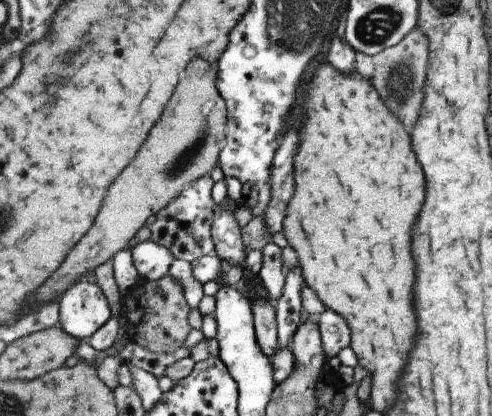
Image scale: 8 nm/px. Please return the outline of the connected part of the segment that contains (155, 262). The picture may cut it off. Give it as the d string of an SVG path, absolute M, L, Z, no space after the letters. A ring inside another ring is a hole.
M147 240L138 244L133 251L134 264L141 278L141 282L147 280L162 279L169 275L175 261L172 251L164 245Z

